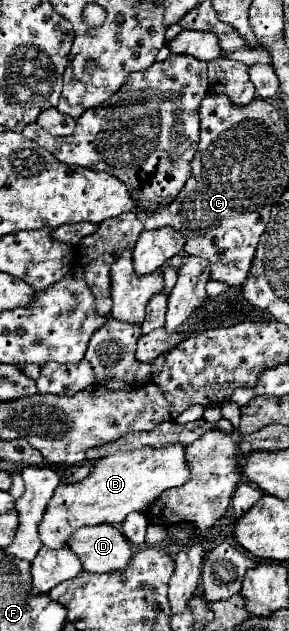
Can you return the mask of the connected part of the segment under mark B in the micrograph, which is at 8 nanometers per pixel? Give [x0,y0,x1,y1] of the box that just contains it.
[40,444,188,548]

